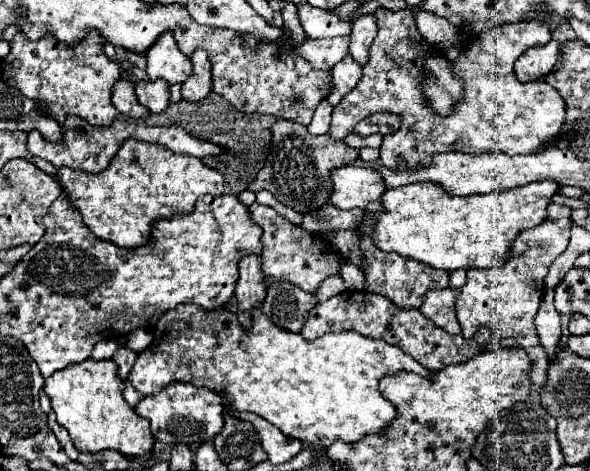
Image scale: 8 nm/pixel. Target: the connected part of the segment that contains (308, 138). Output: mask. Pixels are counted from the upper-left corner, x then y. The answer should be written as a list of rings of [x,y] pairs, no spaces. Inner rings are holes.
[[[278,119],[272,127],[270,153],[266,165],[258,171],[256,179],[250,181],[250,191],[268,189],[280,203],[292,207],[294,211],[314,211],[322,207],[330,195],[330,169],[352,163],[358,157],[358,149],[348,147],[344,141],[334,141],[328,135],[310,135],[300,123]]]

